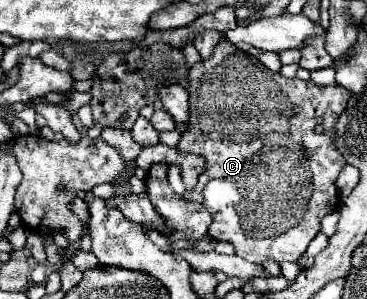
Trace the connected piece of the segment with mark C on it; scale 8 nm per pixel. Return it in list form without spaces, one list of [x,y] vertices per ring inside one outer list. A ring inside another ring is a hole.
[[[226,42],[216,46],[210,60],[190,68],[188,92],[190,118],[176,148],[180,152],[202,156],[206,160],[206,172],[200,174],[198,186],[186,190],[182,198],[206,206],[214,218],[208,236],[232,242],[240,258],[258,264],[264,264],[266,260],[278,264],[284,260],[298,262],[310,240],[318,234],[320,218],[338,208],[336,178],[346,162],[340,152],[336,152],[334,136],[330,136],[330,132],[334,132],[334,120],[346,108],[350,92],[338,84],[318,86],[312,80],[304,82],[274,74],[268,68],[262,68],[262,64],[246,52]]]

